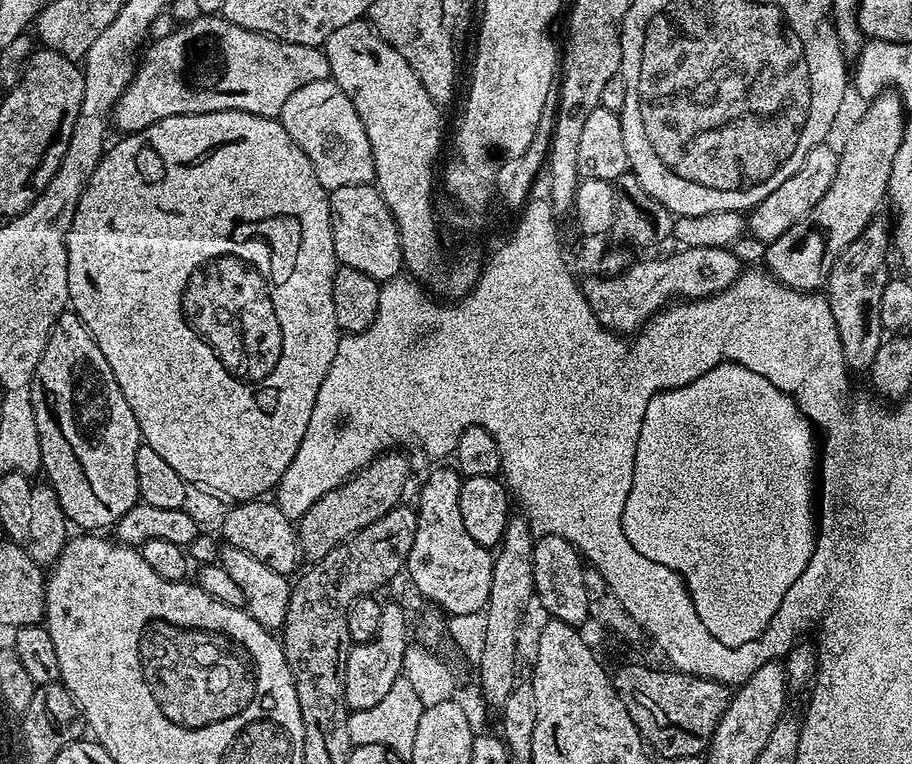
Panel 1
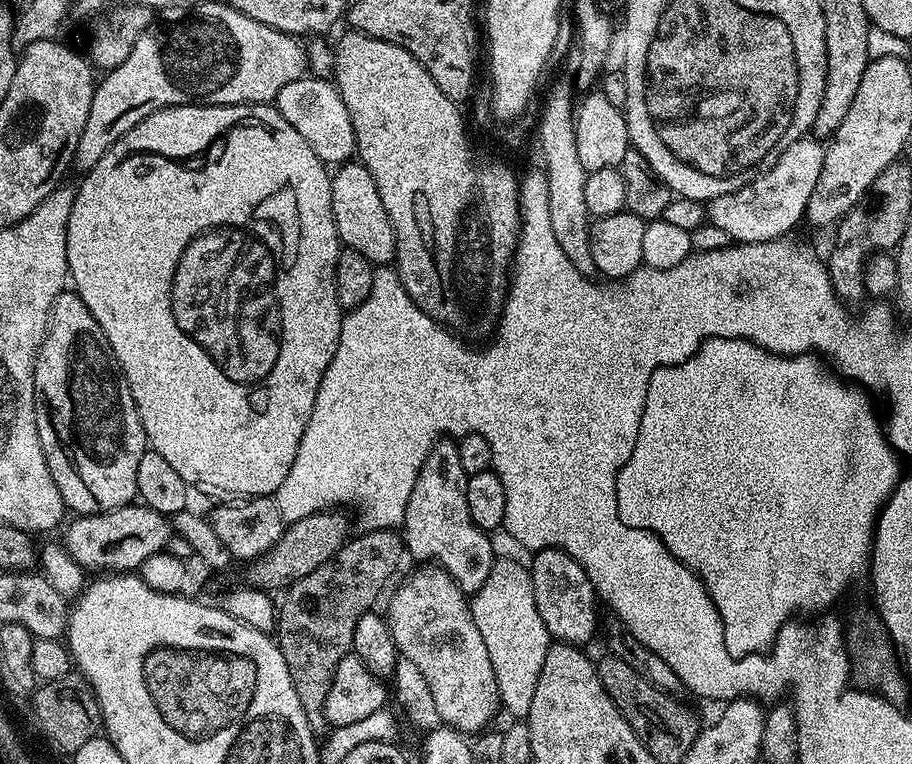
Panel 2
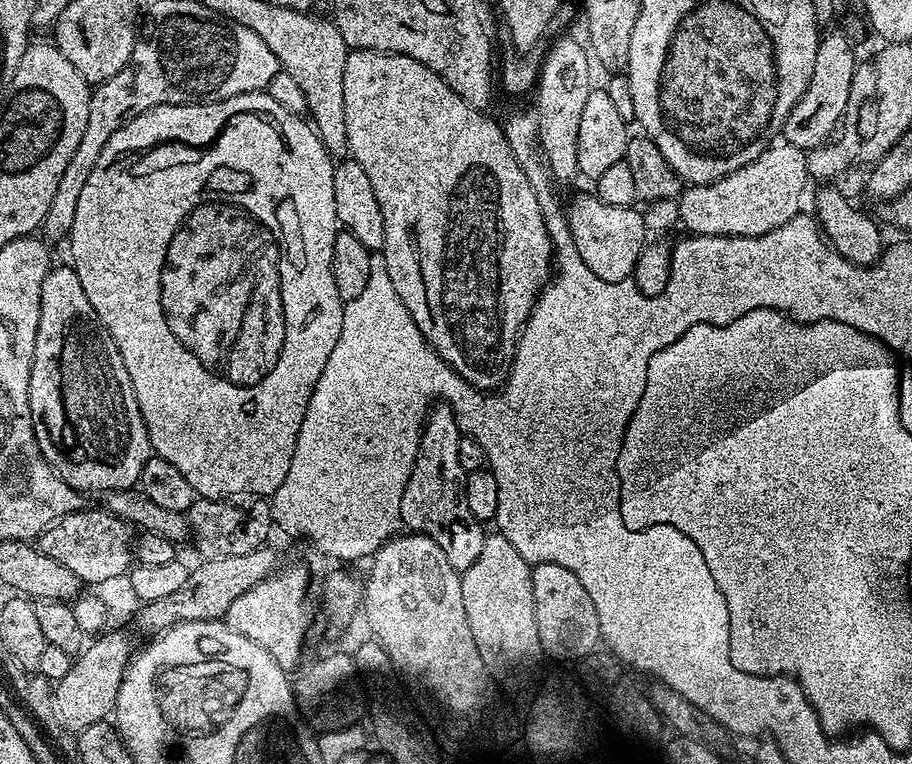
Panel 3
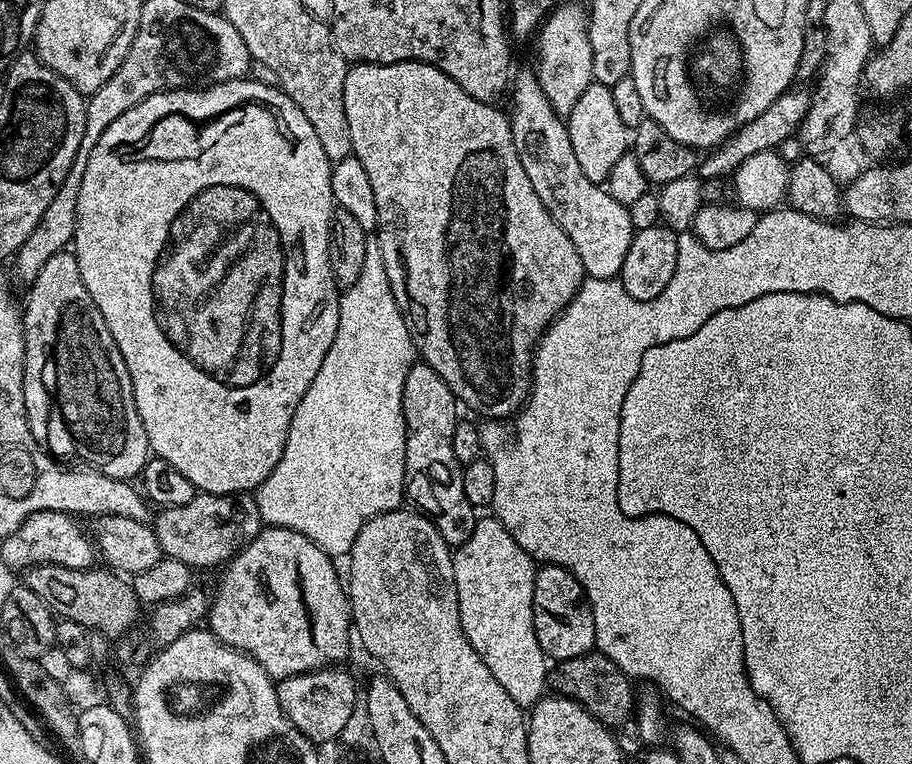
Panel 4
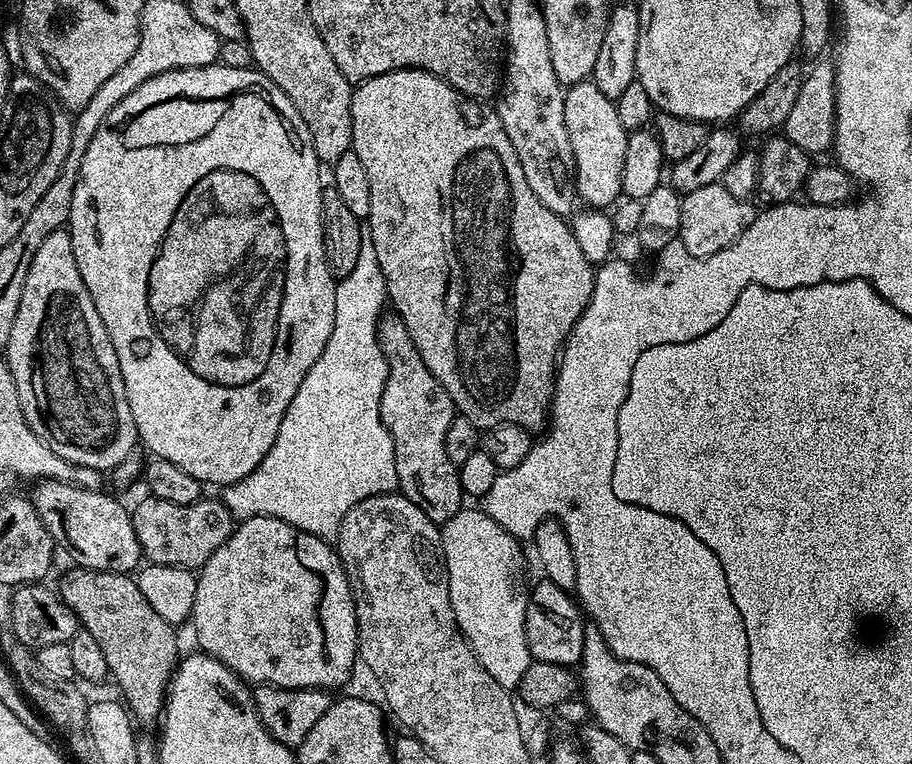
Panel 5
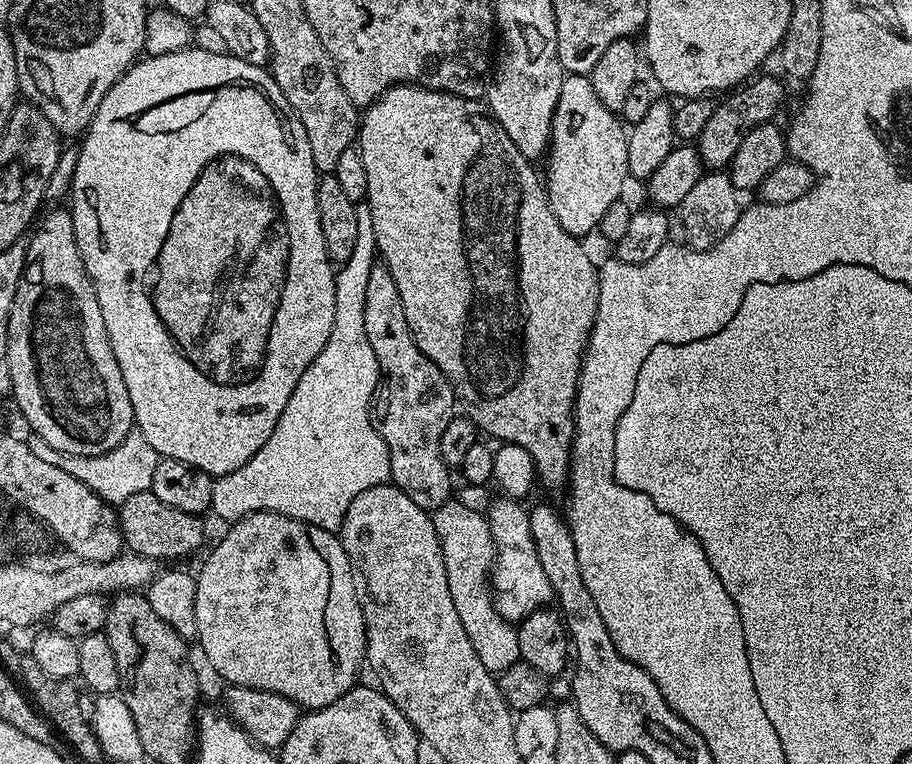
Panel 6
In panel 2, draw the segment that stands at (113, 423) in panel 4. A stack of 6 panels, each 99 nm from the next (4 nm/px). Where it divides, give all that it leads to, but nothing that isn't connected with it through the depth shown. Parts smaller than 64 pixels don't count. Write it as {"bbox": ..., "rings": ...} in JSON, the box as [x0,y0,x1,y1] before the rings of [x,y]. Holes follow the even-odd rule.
{"bbox":[32,290,146,516],"rings":[[[65,290],[58,294],[54,306],[50,310],[48,319],[48,329],[46,338],[42,342],[40,352],[36,356],[36,365],[34,366],[34,378],[32,379],[36,387],[36,425],[38,426],[38,438],[42,446],[42,454],[48,463],[50,474],[58,486],[58,490],[64,499],[65,509],[69,513],[82,516],[93,516],[96,512],[109,512],[115,508],[121,508],[127,504],[133,503],[137,499],[136,483],[138,482],[138,462],[142,459],[142,454],[146,451],[146,441],[144,439],[144,427],[140,421],[140,415],[136,409],[134,398],[130,394],[128,384],[124,380],[124,373],[120,371],[120,365],[112,357],[112,347],[108,344],[108,339],[104,336],[104,331],[98,326],[94,314],[82,302],[82,298],[75,290]]]}

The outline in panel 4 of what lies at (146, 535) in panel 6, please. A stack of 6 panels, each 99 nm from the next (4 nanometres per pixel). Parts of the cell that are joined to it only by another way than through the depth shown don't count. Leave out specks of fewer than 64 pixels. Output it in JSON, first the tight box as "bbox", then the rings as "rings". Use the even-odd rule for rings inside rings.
{"bbox":[154,494,262,570],"rings":[[[198,494],[186,506],[163,509],[154,521],[161,553],[169,560],[182,562],[193,570],[223,565],[232,559],[245,544],[262,531],[262,521],[255,499],[248,498],[239,508],[230,496]]]}

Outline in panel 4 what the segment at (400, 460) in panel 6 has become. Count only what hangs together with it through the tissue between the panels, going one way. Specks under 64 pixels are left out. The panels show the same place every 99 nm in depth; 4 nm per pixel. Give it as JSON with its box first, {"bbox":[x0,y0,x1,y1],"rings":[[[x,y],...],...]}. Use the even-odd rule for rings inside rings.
{"bbox":[402,362,478,546],"rings":[[[423,362],[413,364],[412,369],[406,374],[406,382],[402,386],[402,414],[408,431],[402,488],[407,499],[409,496],[417,504],[415,507],[431,520],[449,546],[459,546],[466,542],[478,521],[477,509],[466,502],[466,494],[462,490],[463,467],[458,462],[458,458],[454,458],[454,426],[458,422],[456,408],[458,409],[456,396],[450,390],[450,386],[446,386],[446,382],[442,382],[442,378],[438,378],[434,369]]]}

